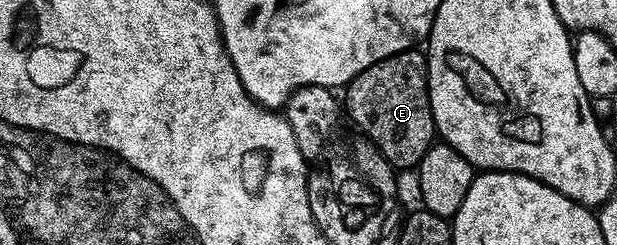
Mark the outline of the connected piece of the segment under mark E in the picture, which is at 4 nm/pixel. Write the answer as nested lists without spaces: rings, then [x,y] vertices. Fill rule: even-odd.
[[[409,50],[407,52],[399,52],[394,54],[390,58],[386,58],[382,62],[378,62],[374,66],[370,66],[366,70],[362,70],[362,74],[358,74],[353,78],[348,85],[346,85],[346,93],[348,92],[348,108],[346,104],[346,112],[352,115],[352,120],[361,128],[363,135],[367,139],[371,140],[376,145],[376,151],[380,152],[384,159],[397,170],[403,170],[403,168],[415,169],[419,165],[420,160],[426,153],[432,148],[434,141],[437,139],[438,133],[436,131],[436,123],[432,117],[432,107],[430,106],[430,98],[428,97],[428,58],[423,51]]]

